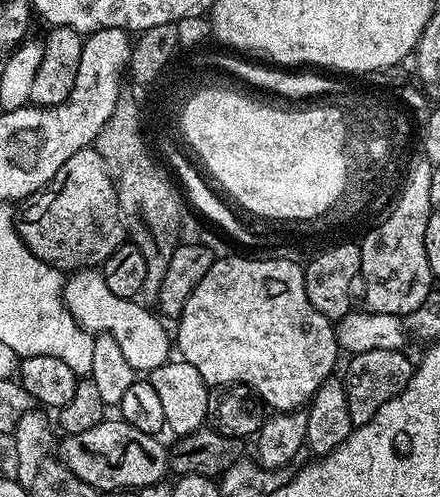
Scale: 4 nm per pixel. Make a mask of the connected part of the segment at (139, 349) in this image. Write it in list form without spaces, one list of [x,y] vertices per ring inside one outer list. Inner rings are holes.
[[[80,268],[74,271],[63,283],[63,302],[80,330],[86,330],[92,336],[107,334],[117,340],[125,360],[129,360],[136,372],[153,370],[172,357],[173,338],[167,335],[166,328],[162,326],[164,323],[154,313],[151,315],[146,305],[130,298],[113,296],[98,269]]]

